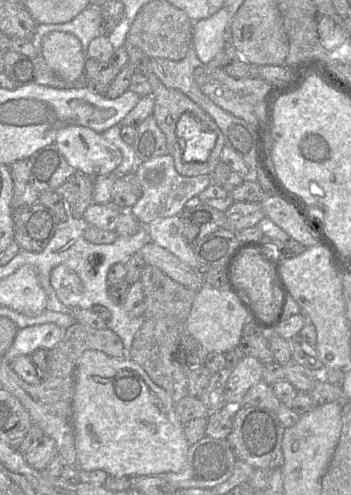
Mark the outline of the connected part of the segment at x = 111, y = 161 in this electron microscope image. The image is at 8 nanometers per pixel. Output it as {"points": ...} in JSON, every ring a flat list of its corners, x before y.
{"points":[[85,126,60,129,55,144,70,166,92,179,114,173,122,162,122,153,116,146]]}

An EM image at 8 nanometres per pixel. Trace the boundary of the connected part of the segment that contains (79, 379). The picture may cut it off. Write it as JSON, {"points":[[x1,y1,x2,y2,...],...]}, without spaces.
{"points":[[98,350,84,351,76,365,72,411,77,460,82,473,103,470,115,477,146,477,178,472,186,463,190,445,175,413,175,403,128,356,114,358]]}

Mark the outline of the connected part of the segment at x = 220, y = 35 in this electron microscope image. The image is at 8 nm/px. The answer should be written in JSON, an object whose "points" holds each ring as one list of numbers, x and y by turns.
{"points":[[223,7,211,17,194,22,193,46,202,62,210,62,219,51,225,50,225,30,229,23,230,15]]}

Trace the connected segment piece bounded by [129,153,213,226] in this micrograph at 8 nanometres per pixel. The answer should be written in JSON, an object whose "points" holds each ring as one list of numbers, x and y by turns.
{"points":[[170,153,138,162,135,167,135,174,142,188,142,196,129,211,142,226,148,226,159,219,180,215,186,201,198,196,213,183,210,175,189,177,179,174,175,169,174,159]]}

